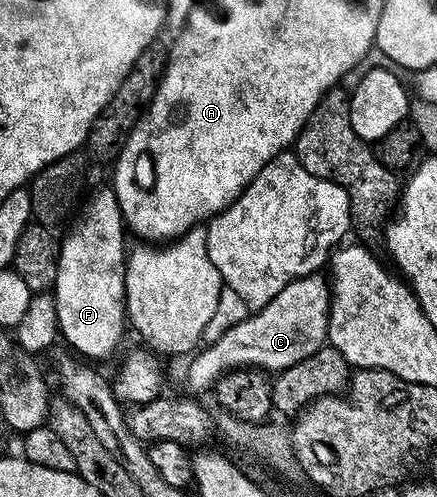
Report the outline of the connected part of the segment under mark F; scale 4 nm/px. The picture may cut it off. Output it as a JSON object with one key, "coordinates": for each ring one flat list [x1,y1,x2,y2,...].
{"coordinates":[[112,186,97,187,90,195,88,192,75,222,69,229,69,236,60,240,59,273,55,288,59,335,78,351,78,356,89,361,105,359,120,345,121,338,125,335,125,327,127,331,127,228]]}

